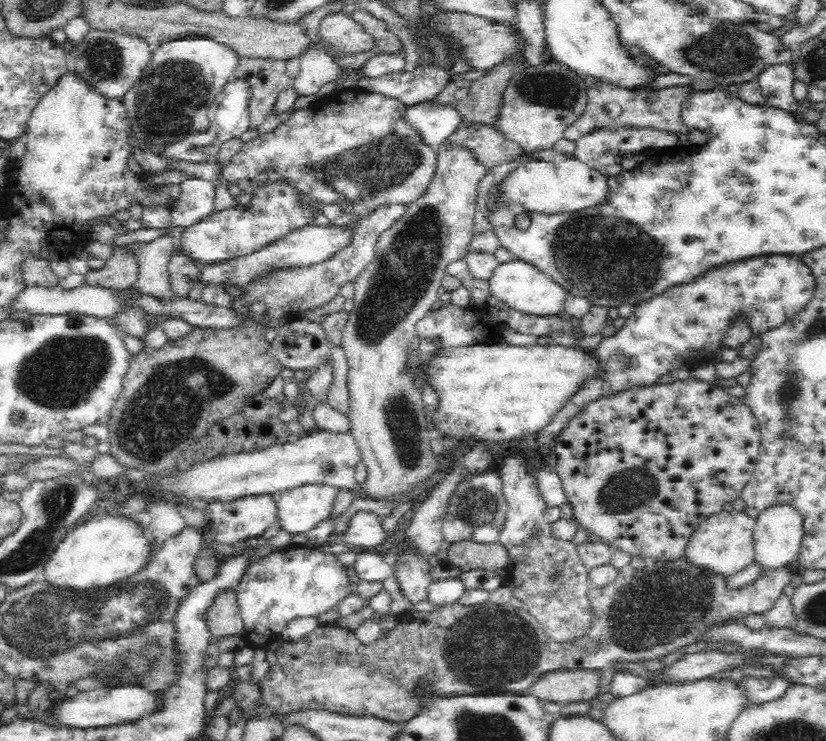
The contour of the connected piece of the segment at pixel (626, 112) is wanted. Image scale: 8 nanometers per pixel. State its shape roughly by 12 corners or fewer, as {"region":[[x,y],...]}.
{"region":[[597,83],[564,138],[598,127],[688,134],[682,101],[693,88],[634,93]]}

